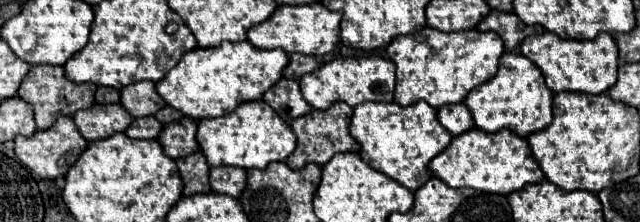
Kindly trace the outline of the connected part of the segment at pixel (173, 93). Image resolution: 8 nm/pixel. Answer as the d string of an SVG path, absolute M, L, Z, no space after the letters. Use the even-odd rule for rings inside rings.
M223 42L217 48L195 48L169 70L163 82L157 82L161 98L193 120L217 118L233 112L239 104L261 100L263 94L281 80L289 54L285 50L261 50L251 42Z

